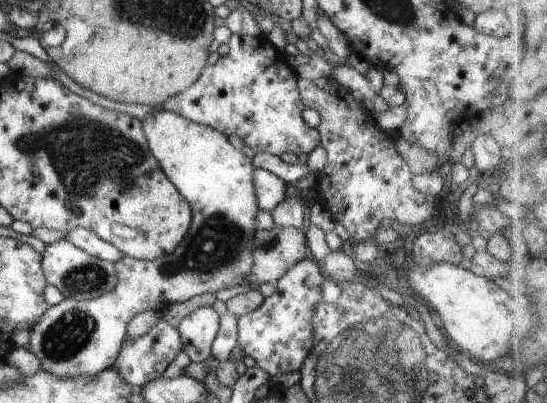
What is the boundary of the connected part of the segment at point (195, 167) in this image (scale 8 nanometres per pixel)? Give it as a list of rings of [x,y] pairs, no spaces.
[[[155,109],[141,123],[151,154],[157,159],[165,176],[177,187],[179,194],[191,207],[193,213],[191,227],[185,239],[169,255],[153,261],[137,260],[128,256],[119,259],[115,263],[119,281],[113,291],[89,301],[65,298],[41,315],[41,319],[31,327],[29,345],[31,352],[41,362],[40,367],[43,371],[53,373],[53,377],[61,379],[93,377],[105,371],[107,367],[115,364],[115,359],[121,351],[121,343],[127,337],[127,323],[133,319],[133,315],[145,309],[155,310],[161,303],[166,306],[164,308],[166,310],[175,303],[214,294],[219,289],[235,287],[243,281],[245,273],[249,273],[253,265],[253,249],[255,249],[253,233],[258,229],[255,217],[260,208],[253,189],[252,160],[242,151],[235,149],[229,143],[228,136],[221,131],[189,121],[177,113]]]

